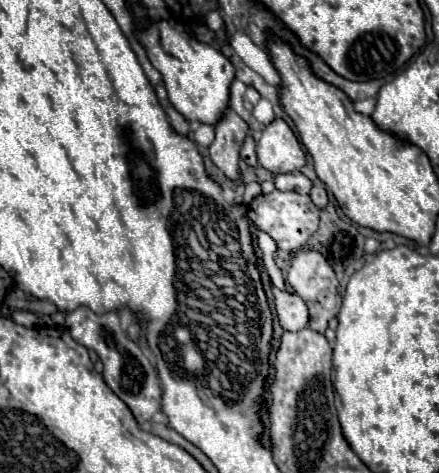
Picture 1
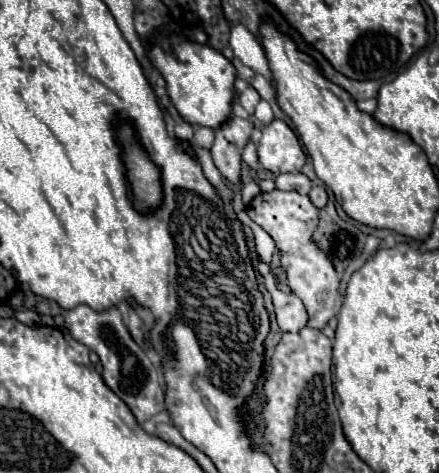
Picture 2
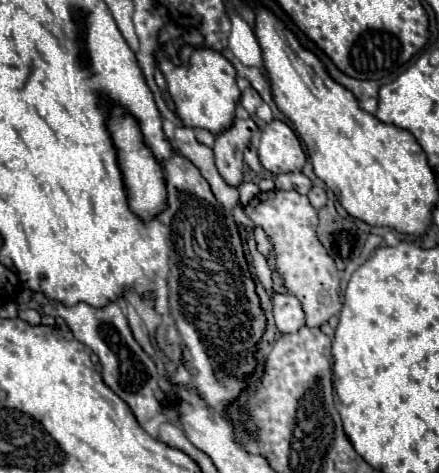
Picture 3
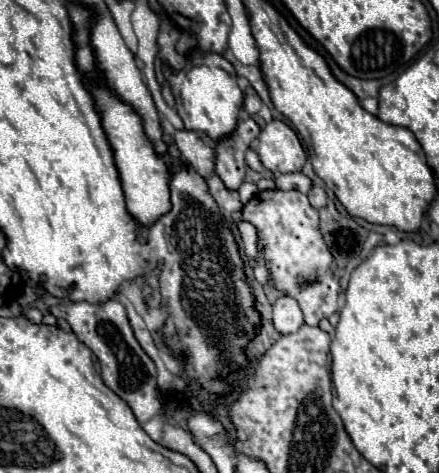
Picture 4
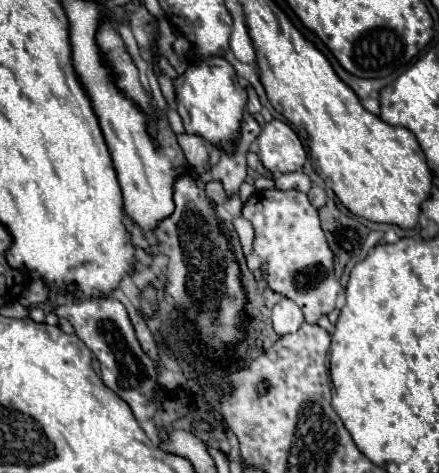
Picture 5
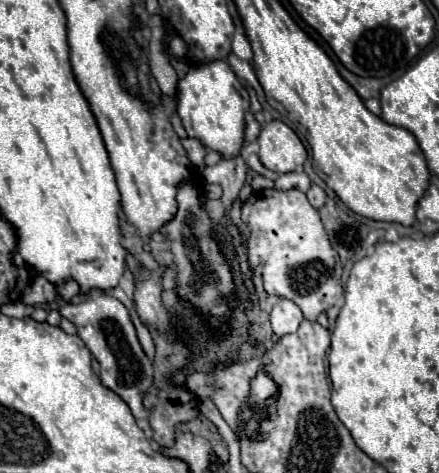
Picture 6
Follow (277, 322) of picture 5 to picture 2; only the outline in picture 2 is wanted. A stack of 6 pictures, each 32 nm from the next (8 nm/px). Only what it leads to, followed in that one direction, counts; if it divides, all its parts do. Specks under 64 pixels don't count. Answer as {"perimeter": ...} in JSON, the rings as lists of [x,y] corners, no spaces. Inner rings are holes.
{"perimeter":[[[254,254],[254,262],[252,264],[254,264],[256,272],[262,274],[264,286],[274,298],[274,314],[276,314],[276,322],[278,322],[280,330],[282,332],[298,332],[300,328],[304,328],[306,320],[308,320],[308,314],[306,314],[306,308],[304,308],[302,300],[298,296],[294,296],[292,292],[280,292],[274,286],[272,276],[268,274],[270,266],[258,254]]]}

